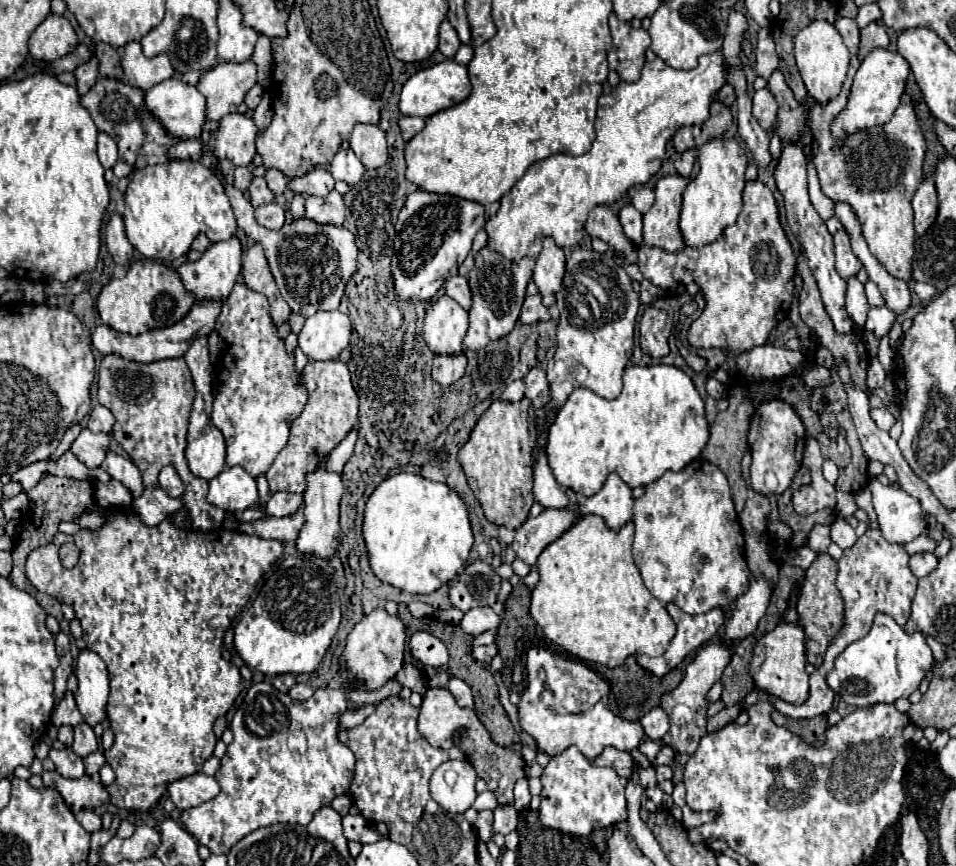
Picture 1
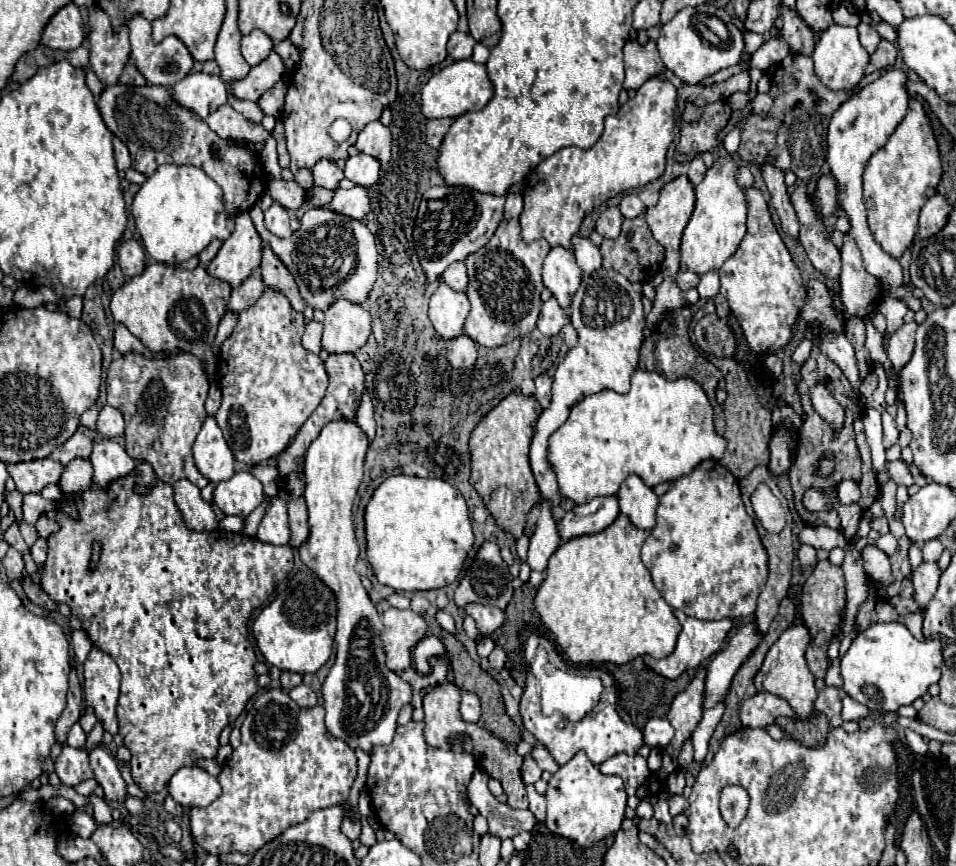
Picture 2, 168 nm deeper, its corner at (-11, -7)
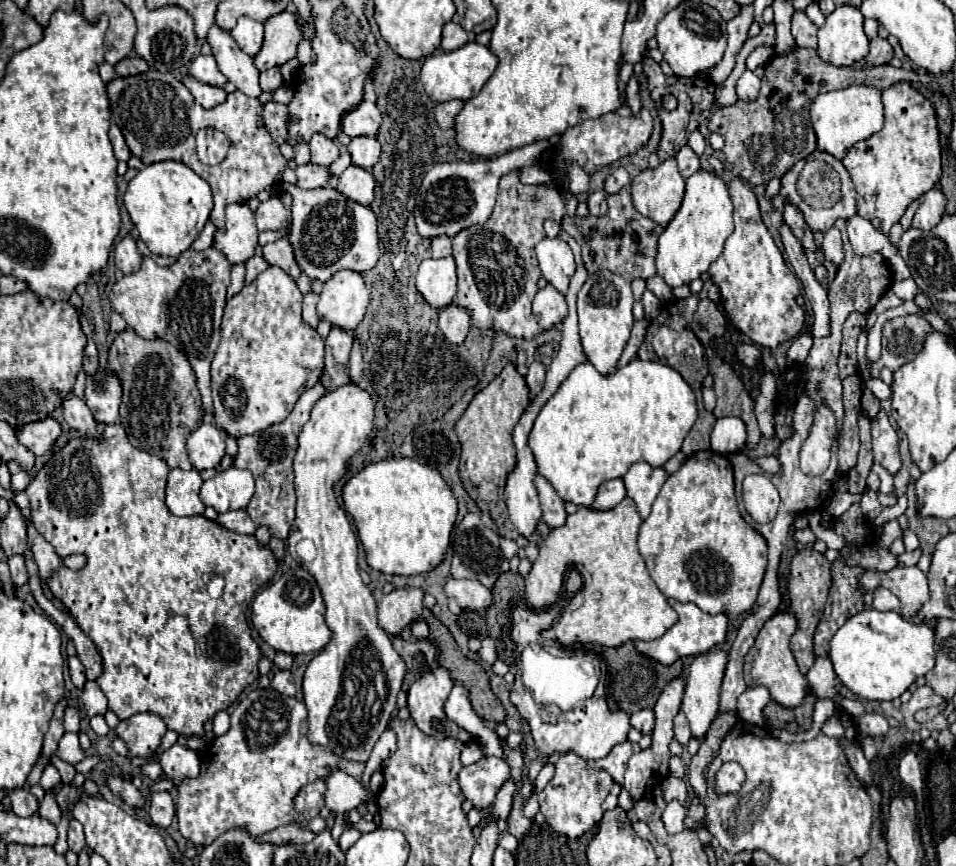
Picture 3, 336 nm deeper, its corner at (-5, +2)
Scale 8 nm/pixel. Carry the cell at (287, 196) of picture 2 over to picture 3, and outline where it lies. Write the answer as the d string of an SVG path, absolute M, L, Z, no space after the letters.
M308 162L308 164L302 164L296 168L296 176L298 176L300 188L304 188L304 190L306 188L320 188L320 186L328 184L330 170L328 170L328 166Z

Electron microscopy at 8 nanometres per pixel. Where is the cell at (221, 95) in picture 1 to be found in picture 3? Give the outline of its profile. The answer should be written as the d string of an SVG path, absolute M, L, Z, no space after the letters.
M286 8L278 16L270 16L264 22L264 44L254 56L254 64L260 72L282 66L296 56L296 46L304 40L302 18L296 8Z

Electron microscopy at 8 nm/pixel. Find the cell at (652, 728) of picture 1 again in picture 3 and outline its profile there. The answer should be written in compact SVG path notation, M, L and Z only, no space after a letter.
M642 710L642 712L634 712L630 716L630 724L640 730L642 734L650 734L652 728L654 728L654 712L652 710Z

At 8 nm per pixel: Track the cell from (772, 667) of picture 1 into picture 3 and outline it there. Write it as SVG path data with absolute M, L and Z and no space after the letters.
M778 612L762 626L762 630L758 632L758 636L754 640L754 646L746 654L746 664L752 666L750 668L752 682L766 686L772 700L776 700L778 704L788 706L788 708L798 706L804 700L804 696L810 692L810 686L808 686L806 678L800 674L796 660L788 646L794 630L796 630L796 618L790 612Z

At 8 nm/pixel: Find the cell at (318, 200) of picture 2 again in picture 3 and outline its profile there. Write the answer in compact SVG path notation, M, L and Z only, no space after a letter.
M342 152L342 154L340 154L340 158L338 158L334 164L330 164L330 174L340 176L340 174L350 166L350 164L352 164L350 154L348 154L348 152Z

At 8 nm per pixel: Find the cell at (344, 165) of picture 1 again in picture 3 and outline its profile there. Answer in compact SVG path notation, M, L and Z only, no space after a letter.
M356 136L348 144L348 152L352 154L352 162L370 170L380 158L380 144L376 136Z

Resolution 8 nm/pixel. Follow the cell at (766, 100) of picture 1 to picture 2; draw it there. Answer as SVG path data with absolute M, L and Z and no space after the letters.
M758 93L758 95L752 99L752 111L754 111L756 115L760 115L760 117L768 117L770 109L772 109L772 97L770 97L770 95L762 95L762 93Z

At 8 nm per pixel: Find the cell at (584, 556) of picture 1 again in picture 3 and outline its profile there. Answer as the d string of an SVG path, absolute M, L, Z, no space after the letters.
M624 498L610 510L594 510L580 506L566 518L566 524L550 530L544 538L538 558L526 578L526 602L534 610L550 608L564 586L564 574L574 566L588 574L582 588L582 604L576 610L564 610L554 626L556 640L562 646L578 642L596 642L602 646L622 646L628 640L660 638L678 622L678 614L666 602L650 578L644 558L638 552L638 528L642 518L632 498Z

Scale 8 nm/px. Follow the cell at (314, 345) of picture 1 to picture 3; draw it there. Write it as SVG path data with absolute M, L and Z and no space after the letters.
M342 270L324 282L318 302L318 316L344 330L354 330L364 318L368 302L370 290L364 284L364 276L360 272Z

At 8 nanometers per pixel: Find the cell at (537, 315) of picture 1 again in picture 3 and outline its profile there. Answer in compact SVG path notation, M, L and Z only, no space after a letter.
M552 284L538 290L532 310L534 310L534 316L538 318L538 324L544 330L554 328L556 324L560 324L568 316L568 306L566 306L564 296Z

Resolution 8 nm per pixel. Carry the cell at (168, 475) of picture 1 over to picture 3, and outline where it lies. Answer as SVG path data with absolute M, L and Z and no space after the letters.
M174 468L168 474L168 486L166 486L166 506L176 516L196 516L204 514L204 504L198 498L202 478L198 470L180 470Z

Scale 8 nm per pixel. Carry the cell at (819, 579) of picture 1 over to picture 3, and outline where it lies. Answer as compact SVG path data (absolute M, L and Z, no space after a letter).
M804 548L792 558L792 562L790 562L790 578L788 578L788 596L790 596L790 610L794 612L794 616L798 620L798 628L796 628L794 636L790 638L790 648L792 648L792 654L794 654L796 664L798 664L802 674L806 674L810 670L810 666L814 664L812 636L814 636L814 630L818 626L822 608L826 604L830 584L832 584L830 562L824 558L824 554L812 550L812 548Z

